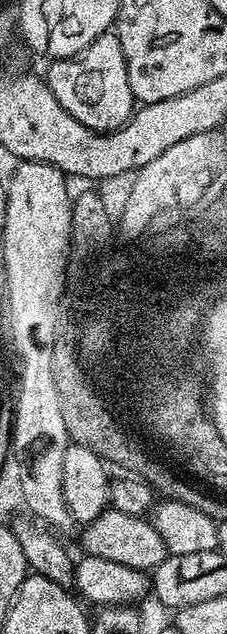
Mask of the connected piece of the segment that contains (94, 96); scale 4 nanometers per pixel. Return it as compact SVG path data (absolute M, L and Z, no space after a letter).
M109 31L100 35L89 47L75 57L51 60L44 72L46 86L54 92L60 107L68 111L84 127L96 133L111 133L130 120L136 109L132 87L128 83L128 67L124 47L120 47L117 33Z

